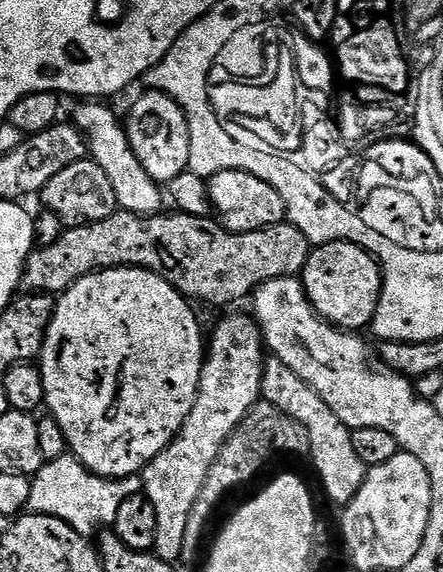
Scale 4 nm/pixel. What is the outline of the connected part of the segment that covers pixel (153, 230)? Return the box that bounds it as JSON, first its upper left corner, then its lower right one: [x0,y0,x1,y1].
[20,211,312,305]

